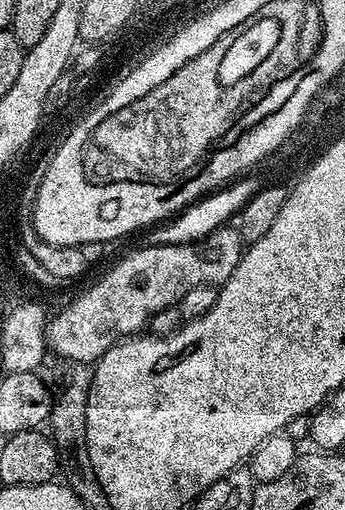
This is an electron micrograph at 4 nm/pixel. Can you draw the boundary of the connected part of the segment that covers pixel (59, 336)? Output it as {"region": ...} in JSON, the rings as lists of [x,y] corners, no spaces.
{"region":[[[222,226],[207,234],[201,240],[189,244],[139,246],[129,252],[107,274],[103,275],[91,288],[71,301],[65,310],[50,319],[45,338],[50,353],[62,356],[66,362],[96,362],[112,344],[140,333],[150,323],[150,317],[164,313],[172,306],[180,305],[187,290],[195,286],[212,284],[220,286],[239,266],[243,251],[241,233],[236,227]]]}

